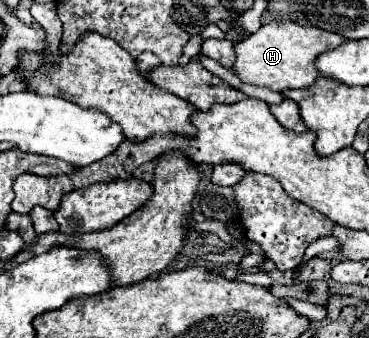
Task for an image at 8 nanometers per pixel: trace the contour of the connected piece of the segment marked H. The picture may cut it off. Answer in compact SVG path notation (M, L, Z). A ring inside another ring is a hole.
M272 20L272 22L264 24L264 26L260 26L258 32L250 34L246 40L242 40L236 46L236 68L232 72L242 82L258 84L258 86L268 86L268 88L272 88L276 92L280 92L284 88L304 88L304 86L314 84L314 80L318 78L318 70L314 66L316 58L322 52L334 50L334 48L338 48L344 42L346 40L340 34L332 34L328 30L320 30L320 28L314 28L310 24L298 24L298 22L292 22L292 20Z

